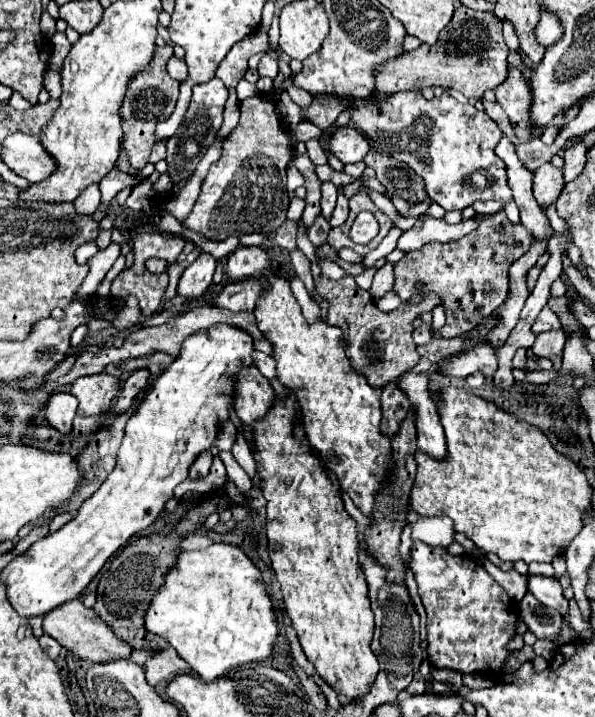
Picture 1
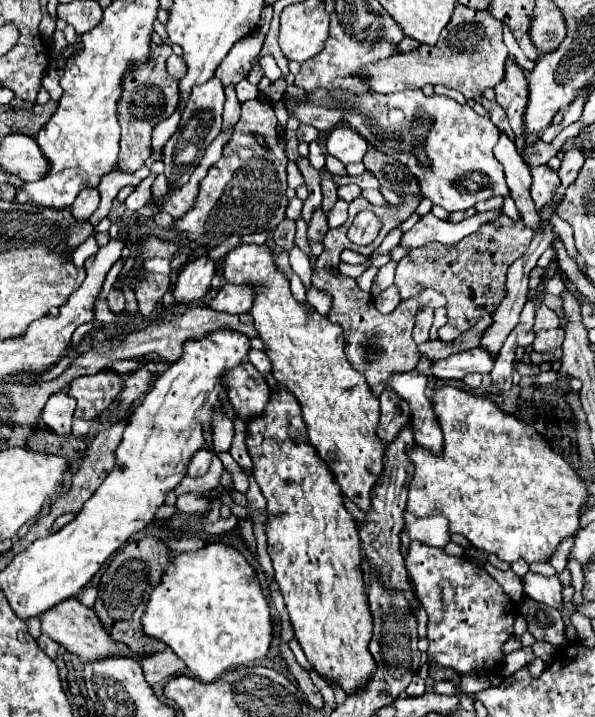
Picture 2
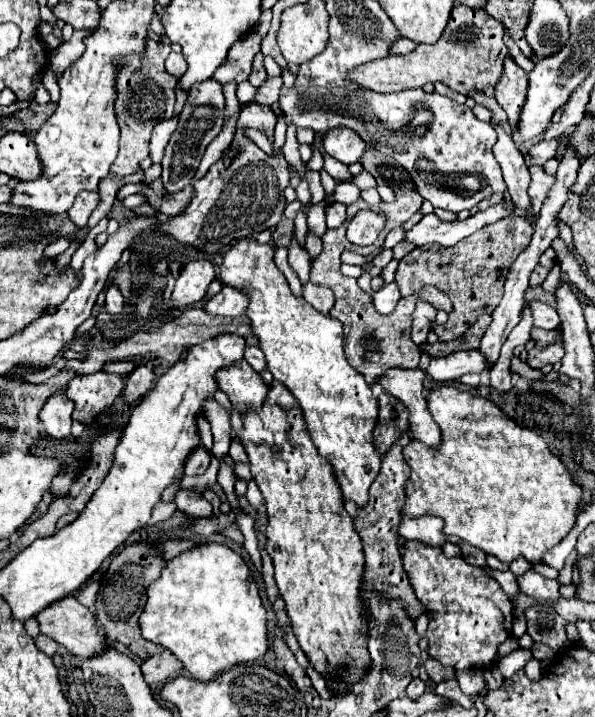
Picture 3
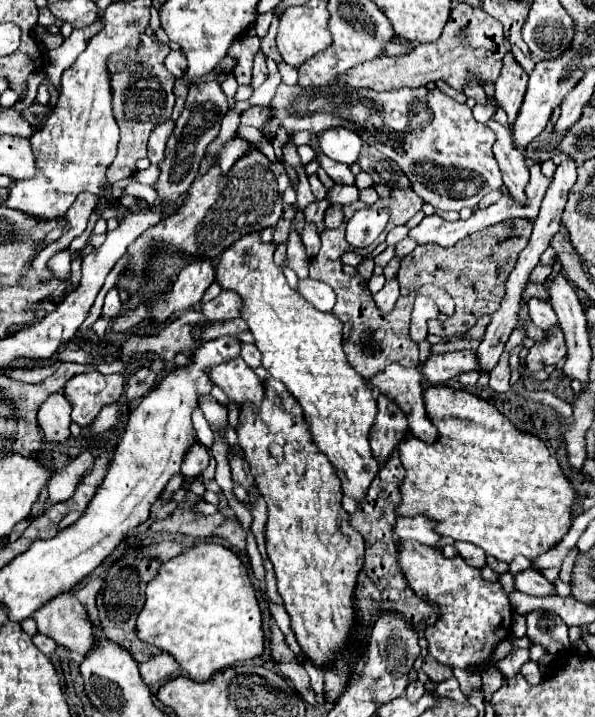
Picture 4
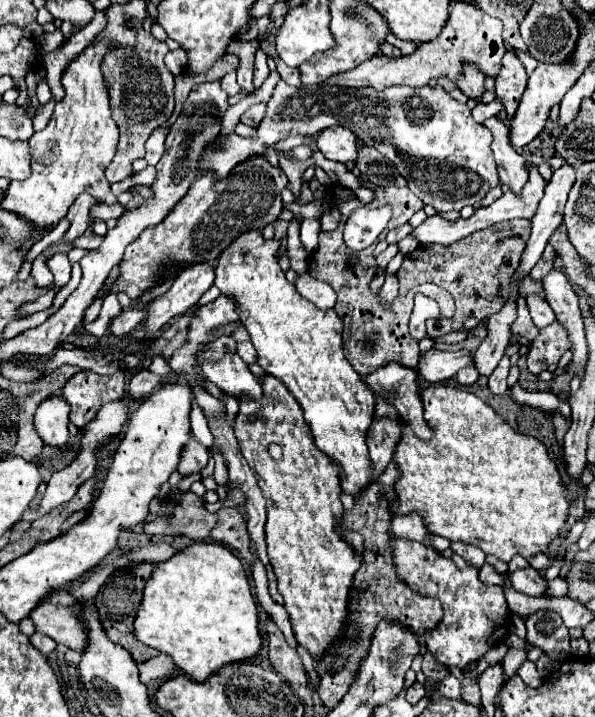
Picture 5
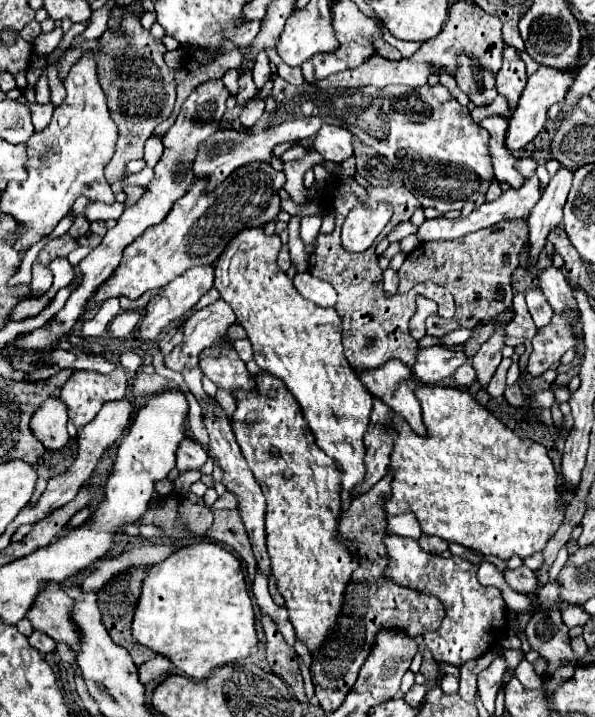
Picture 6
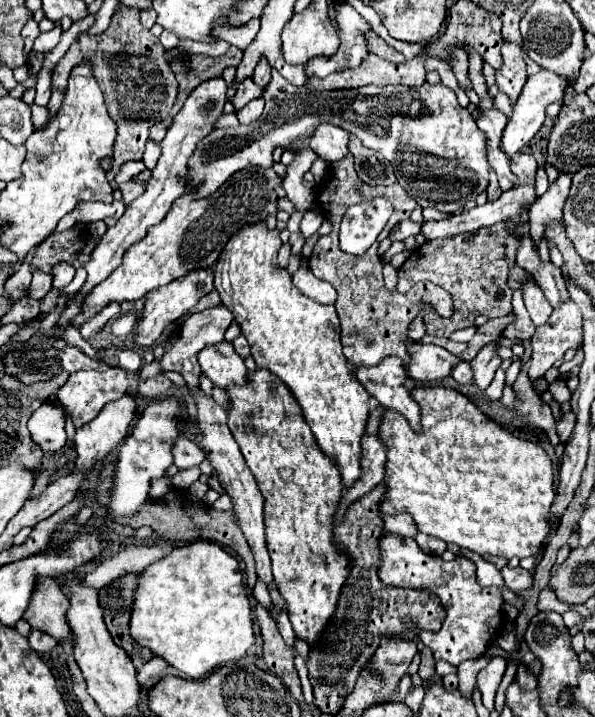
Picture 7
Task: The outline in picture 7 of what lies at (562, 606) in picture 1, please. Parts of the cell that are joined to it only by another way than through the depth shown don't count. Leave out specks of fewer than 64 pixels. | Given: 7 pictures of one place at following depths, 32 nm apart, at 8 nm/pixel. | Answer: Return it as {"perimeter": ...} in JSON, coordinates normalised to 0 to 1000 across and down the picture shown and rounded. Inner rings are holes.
{"perimeter":[[[847,789],[844,792],[844,806],[861,826],[877,826],[877,823],[894,817],[894,801],[891,801],[891,795],[881,795],[881,792]]]}

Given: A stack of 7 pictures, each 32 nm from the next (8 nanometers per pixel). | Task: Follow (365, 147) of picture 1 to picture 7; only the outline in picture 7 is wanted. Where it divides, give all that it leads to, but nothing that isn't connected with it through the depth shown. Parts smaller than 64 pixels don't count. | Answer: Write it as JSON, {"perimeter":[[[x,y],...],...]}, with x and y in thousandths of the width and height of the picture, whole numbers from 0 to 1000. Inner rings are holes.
{"perimeter":[[[538,173],[518,195],[518,204],[548,226],[565,226],[585,212],[585,184],[561,173]]]}

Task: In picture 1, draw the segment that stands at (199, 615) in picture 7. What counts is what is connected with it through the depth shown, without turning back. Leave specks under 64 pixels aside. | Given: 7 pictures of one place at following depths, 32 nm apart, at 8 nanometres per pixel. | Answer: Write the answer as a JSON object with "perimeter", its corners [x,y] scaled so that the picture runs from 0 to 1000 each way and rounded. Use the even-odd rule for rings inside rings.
{"perimeter":[[[366,756],[343,767],[303,770],[242,856],[242,873],[252,884],[276,890],[343,951],[407,926],[447,921],[467,873],[437,803],[427,784],[390,759]]]}

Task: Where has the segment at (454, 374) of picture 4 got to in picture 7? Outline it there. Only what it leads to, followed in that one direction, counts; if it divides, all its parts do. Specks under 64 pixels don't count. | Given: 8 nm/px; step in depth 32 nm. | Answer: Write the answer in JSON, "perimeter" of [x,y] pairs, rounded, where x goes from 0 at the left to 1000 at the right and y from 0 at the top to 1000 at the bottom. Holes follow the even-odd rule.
{"perimeter":[[[689,477],[682,480],[682,488],[689,497],[689,505],[679,508],[682,522],[703,533],[729,533],[750,527],[760,516],[760,508],[773,505],[770,497],[729,480]]]}

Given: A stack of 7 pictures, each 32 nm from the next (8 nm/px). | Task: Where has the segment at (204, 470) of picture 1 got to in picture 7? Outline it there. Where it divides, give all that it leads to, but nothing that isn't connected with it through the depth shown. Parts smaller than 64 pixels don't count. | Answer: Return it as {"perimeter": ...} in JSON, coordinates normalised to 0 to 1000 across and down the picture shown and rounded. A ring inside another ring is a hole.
{"perimeter":[[[303,605],[292,614],[289,636],[292,636],[292,647],[296,647],[299,656],[336,650],[343,644],[343,633],[336,630],[336,625],[316,608],[309,608],[309,605]]]}

